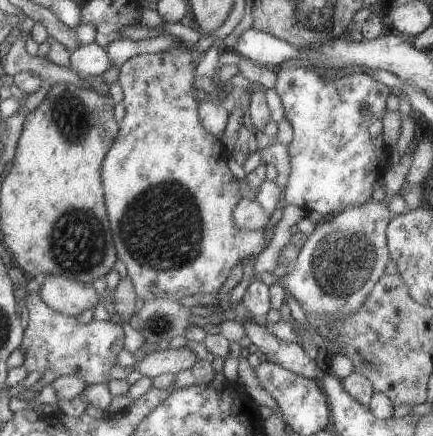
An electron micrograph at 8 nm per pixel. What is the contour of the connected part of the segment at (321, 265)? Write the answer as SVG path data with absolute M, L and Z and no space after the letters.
M372 197L361 204L350 204L317 224L300 249L289 275L275 279L272 272L262 272L257 279L267 286L274 282L282 287L285 285L305 312L327 318L353 314L364 303L390 261L386 228L392 216L386 202L374 201Z

